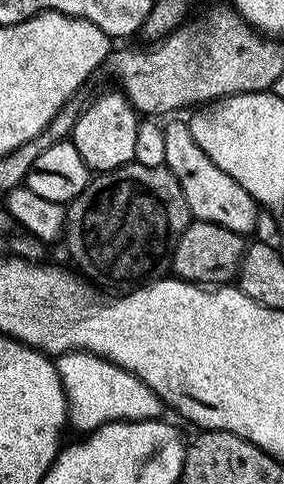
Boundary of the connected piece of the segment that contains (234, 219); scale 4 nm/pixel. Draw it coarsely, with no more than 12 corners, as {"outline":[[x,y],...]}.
{"outline":[[183,119],[163,125],[164,164],[197,220],[237,234],[258,205],[194,142]]}

